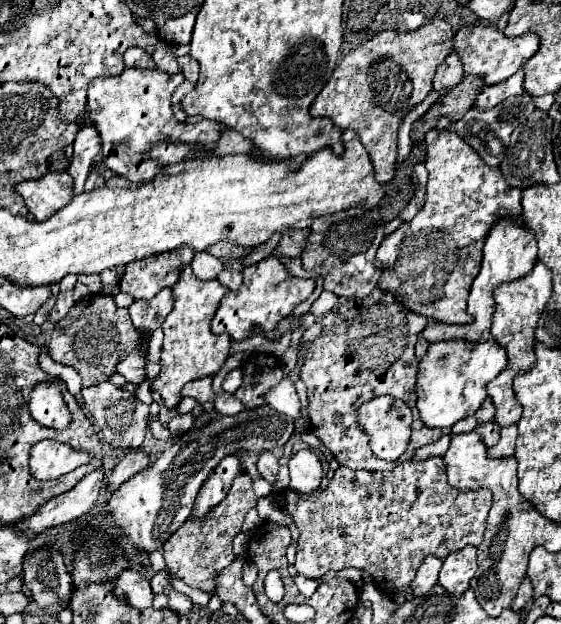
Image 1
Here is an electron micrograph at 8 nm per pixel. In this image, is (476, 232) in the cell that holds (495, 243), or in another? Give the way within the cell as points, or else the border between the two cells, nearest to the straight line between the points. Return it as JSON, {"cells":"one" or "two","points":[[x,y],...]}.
{"cells":"two","points":[[473,320],[473,317],[467,312],[467,300],[473,280],[478,276],[480,270],[487,232],[501,218],[521,216]]}

